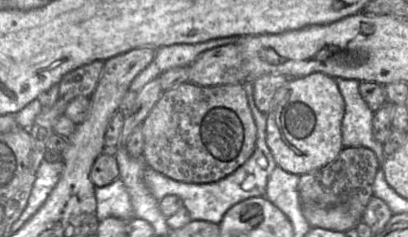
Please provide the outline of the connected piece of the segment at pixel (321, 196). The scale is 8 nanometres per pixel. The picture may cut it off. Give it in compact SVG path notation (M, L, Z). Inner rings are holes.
M344 147L326 166L300 176L298 192L302 207L318 209L350 205L363 216L373 197L373 183L378 169L375 153L366 147Z

